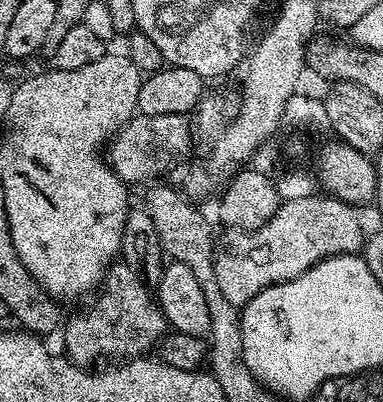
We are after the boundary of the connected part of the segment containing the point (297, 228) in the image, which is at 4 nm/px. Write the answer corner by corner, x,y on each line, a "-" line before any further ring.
325,194
306,196
305,198
293,198
283,200
279,205
277,214
252,232
224,231
223,237
215,240
213,250
213,274
217,274
217,286
225,293
225,298
236,306
249,303
261,290
265,290
271,284
280,284
286,280
297,278
305,274
317,262
321,262
330,256
349,256
358,253
363,247
365,231
363,224
354,207
345,202

